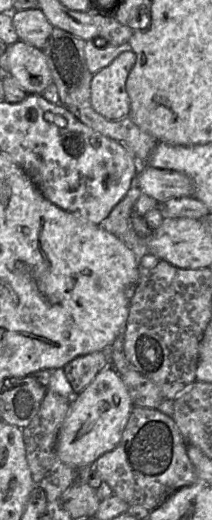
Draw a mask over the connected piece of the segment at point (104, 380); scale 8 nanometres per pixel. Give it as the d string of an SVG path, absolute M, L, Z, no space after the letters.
M109 366L101 370L80 394L71 399L58 434L56 452L59 459L75 468L93 465L100 456L118 446L133 408L120 374Z

